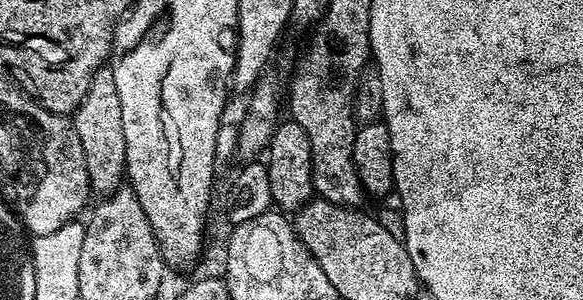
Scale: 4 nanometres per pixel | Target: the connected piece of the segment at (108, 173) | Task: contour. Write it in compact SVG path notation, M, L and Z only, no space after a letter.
M112 68L95 71L87 87L87 95L71 115L73 129L83 143L83 159L87 159L89 187L94 194L108 195L122 188L126 180L125 140L123 139L123 110L119 103L119 90L115 88Z

